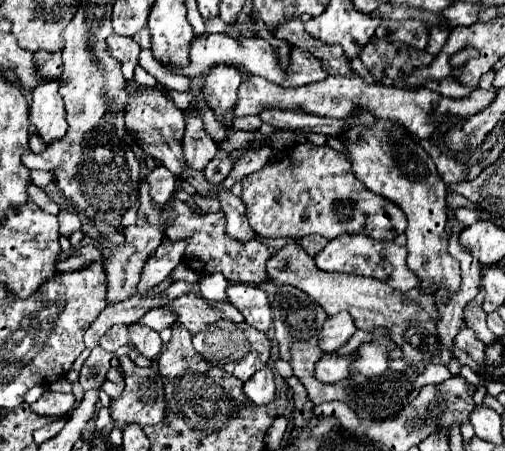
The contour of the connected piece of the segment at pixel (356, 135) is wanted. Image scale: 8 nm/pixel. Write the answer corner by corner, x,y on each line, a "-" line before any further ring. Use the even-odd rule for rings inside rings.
359,113
357,117
351,117
349,121
355,123
355,127
347,133
347,159
353,165
355,177
373,193
387,197
395,205
403,209
403,213
409,219
409,225
405,229
407,235
407,249
409,249
409,269
421,277
423,291
431,283
447,283
453,291
461,285
459,277
459,263
449,255
447,251
447,185
439,177
433,159
419,147
409,131
401,129
401,125
393,125
389,121
377,121
369,113

